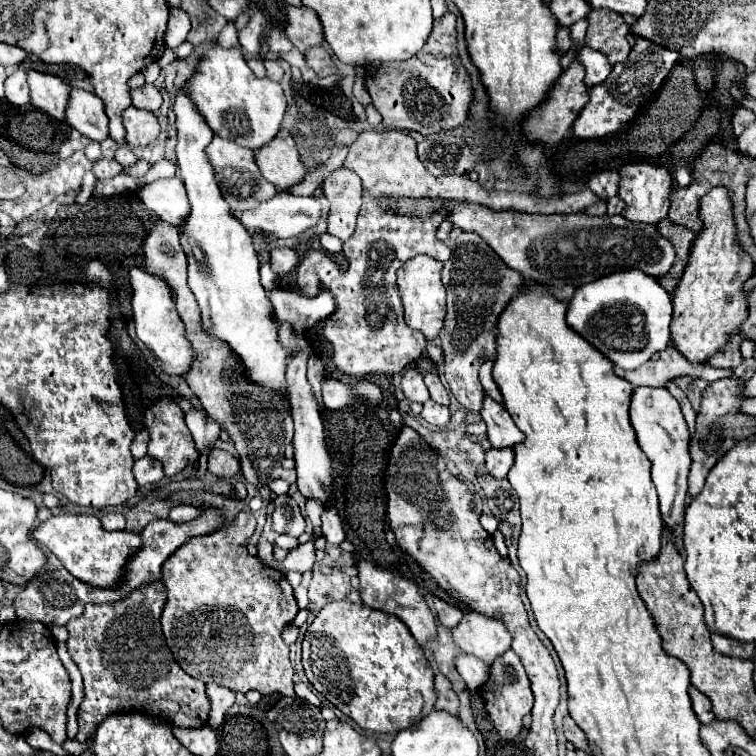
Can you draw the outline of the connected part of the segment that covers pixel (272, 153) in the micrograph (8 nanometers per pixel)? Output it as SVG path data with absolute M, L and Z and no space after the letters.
M281 129L275 141L263 147L263 151L255 151L255 161L259 163L261 175L277 189L289 189L301 183L307 175L307 167L287 129Z

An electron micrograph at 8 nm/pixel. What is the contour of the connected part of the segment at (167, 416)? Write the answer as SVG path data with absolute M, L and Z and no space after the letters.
M165 397L159 403L155 403L153 407L149 407L147 413L145 413L145 427L151 431L149 455L155 457L155 459L159 459L163 463L163 469L165 469L167 477L173 477L175 473L183 471L189 463L195 463L199 459L199 453L195 449L191 431L185 425L183 411L181 411L181 407L175 401L171 401L171 399Z

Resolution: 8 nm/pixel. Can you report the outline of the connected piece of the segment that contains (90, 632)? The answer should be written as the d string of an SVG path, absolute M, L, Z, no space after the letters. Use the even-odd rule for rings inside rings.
M161 581L127 595L119 603L109 605L87 605L79 619L67 623L69 629L69 655L77 663L85 683L85 699L79 707L79 733L77 741L87 741L87 737L113 713L141 713L147 717L161 719L173 727L203 727L207 725L209 699L205 695L205 683L187 675L173 659L159 625L161 609L165 605L165 587Z

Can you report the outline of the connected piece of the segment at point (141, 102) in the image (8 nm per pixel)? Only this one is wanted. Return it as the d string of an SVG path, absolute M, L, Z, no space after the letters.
M145 83L141 89L135 89L131 91L131 99L133 99L133 105L139 107L139 109L145 109L145 111L157 111L163 103L163 97L161 93L155 89L155 85L149 85Z

